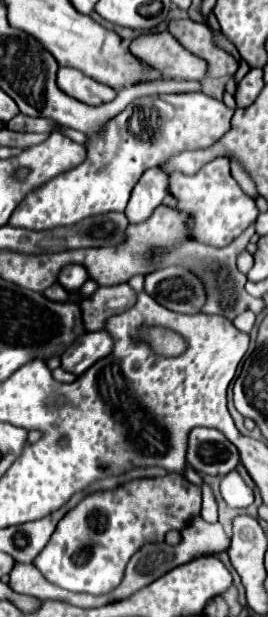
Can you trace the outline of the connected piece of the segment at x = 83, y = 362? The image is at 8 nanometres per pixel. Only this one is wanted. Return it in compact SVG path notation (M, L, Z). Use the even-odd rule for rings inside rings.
M96 331L84 335L84 339L80 339L80 343L72 347L72 351L66 351L64 357L60 357L62 369L74 375L82 375L88 367L92 367L96 361L100 361L112 351L112 343L114 339L112 335L108 335L108 331Z

